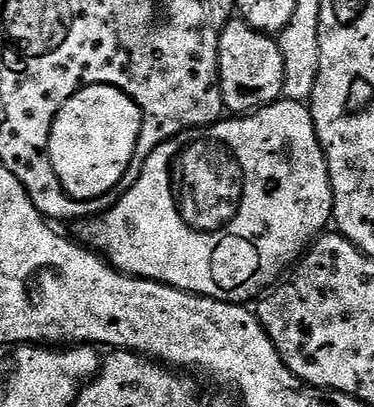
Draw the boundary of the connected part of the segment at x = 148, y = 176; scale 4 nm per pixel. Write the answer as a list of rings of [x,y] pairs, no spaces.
[[[282,98],[274,104],[256,109],[252,114],[245,114],[240,118],[222,118],[208,128],[190,128],[189,131],[181,132],[178,136],[163,142],[146,158],[139,178],[133,183],[131,190],[121,193],[119,203],[114,204],[109,211],[80,225],[80,239],[90,249],[104,254],[108,263],[119,271],[126,272],[128,276],[170,284],[171,287],[184,292],[194,292],[196,296],[206,296],[228,304],[245,304],[256,301],[262,293],[272,289],[300,261],[310,245],[328,229],[325,227],[330,227],[332,219],[333,187],[329,181],[329,167],[325,161],[325,151],[321,149],[317,137],[313,116],[302,101]]]

